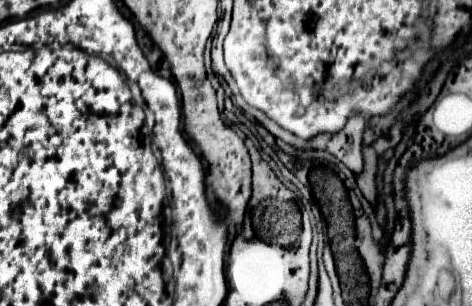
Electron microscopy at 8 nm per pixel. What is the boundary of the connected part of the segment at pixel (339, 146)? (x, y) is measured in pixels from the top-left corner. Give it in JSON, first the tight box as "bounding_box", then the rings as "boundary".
{"bounding_box":[303,115,363,175],"boundary":[[[353,115],[341,133],[319,135],[317,139],[305,141],[303,147],[305,149],[321,149],[321,151],[331,153],[347,169],[351,169],[353,173],[359,175],[363,171],[363,153],[361,153],[361,147],[363,147],[363,117]]]}

